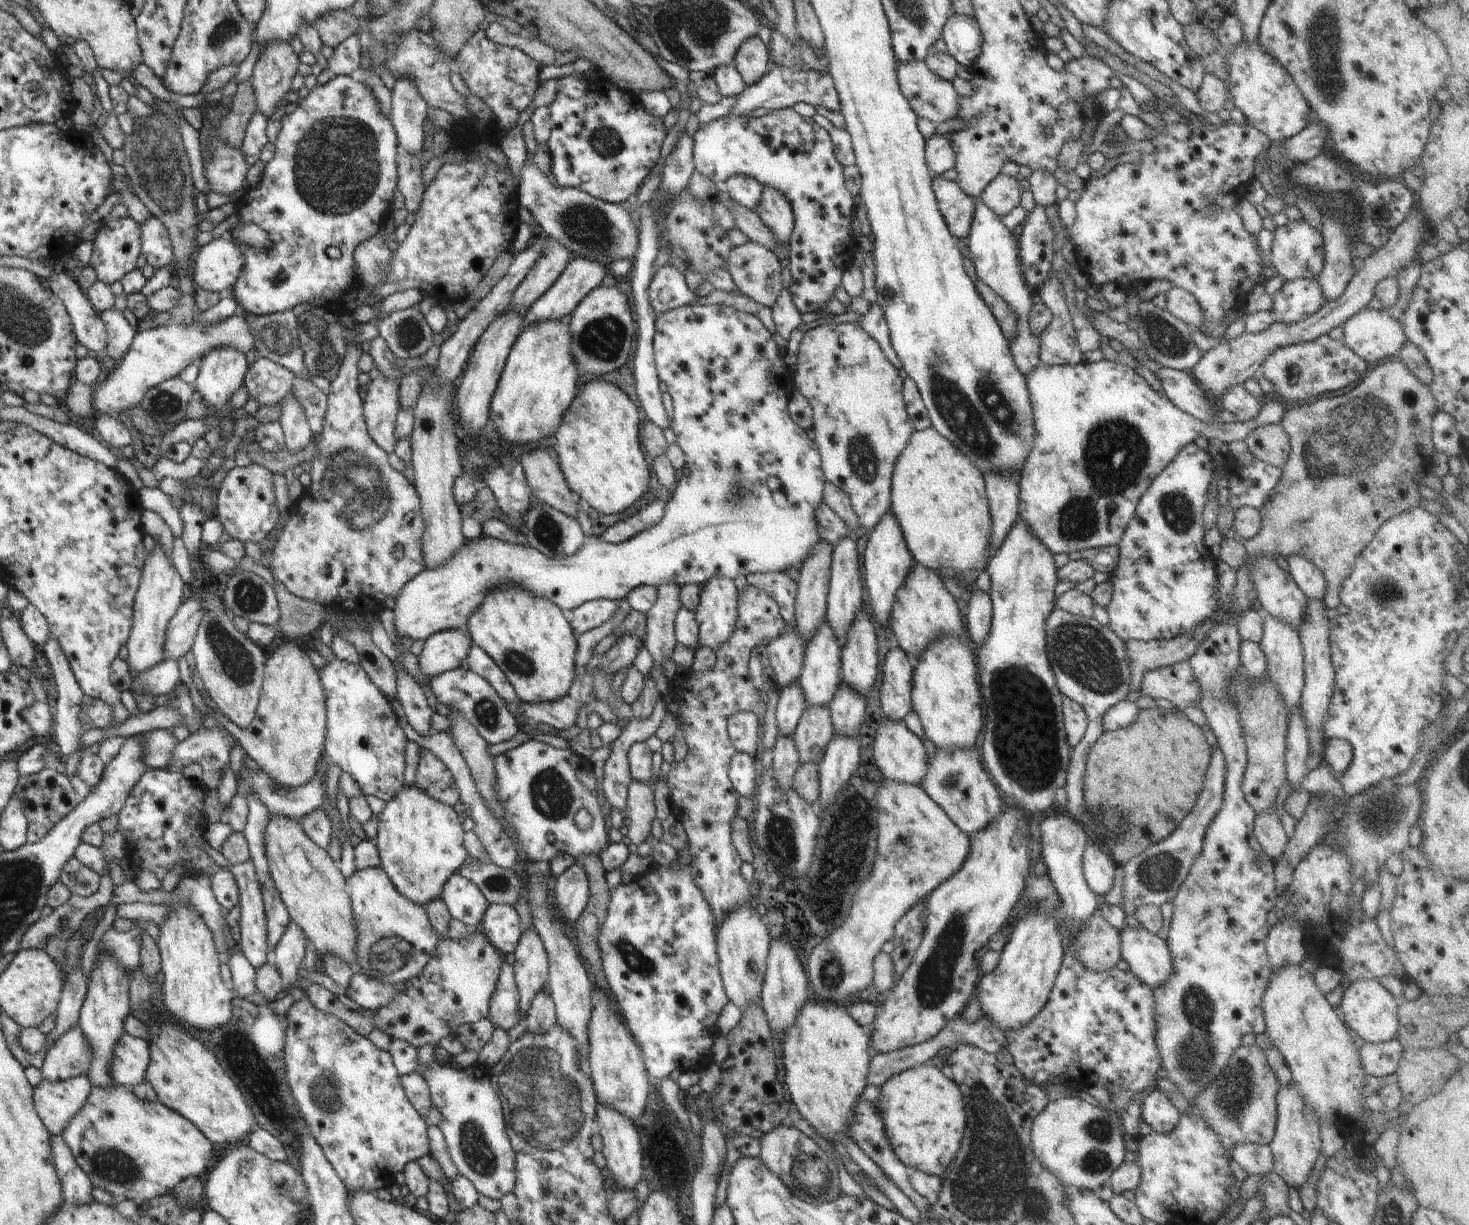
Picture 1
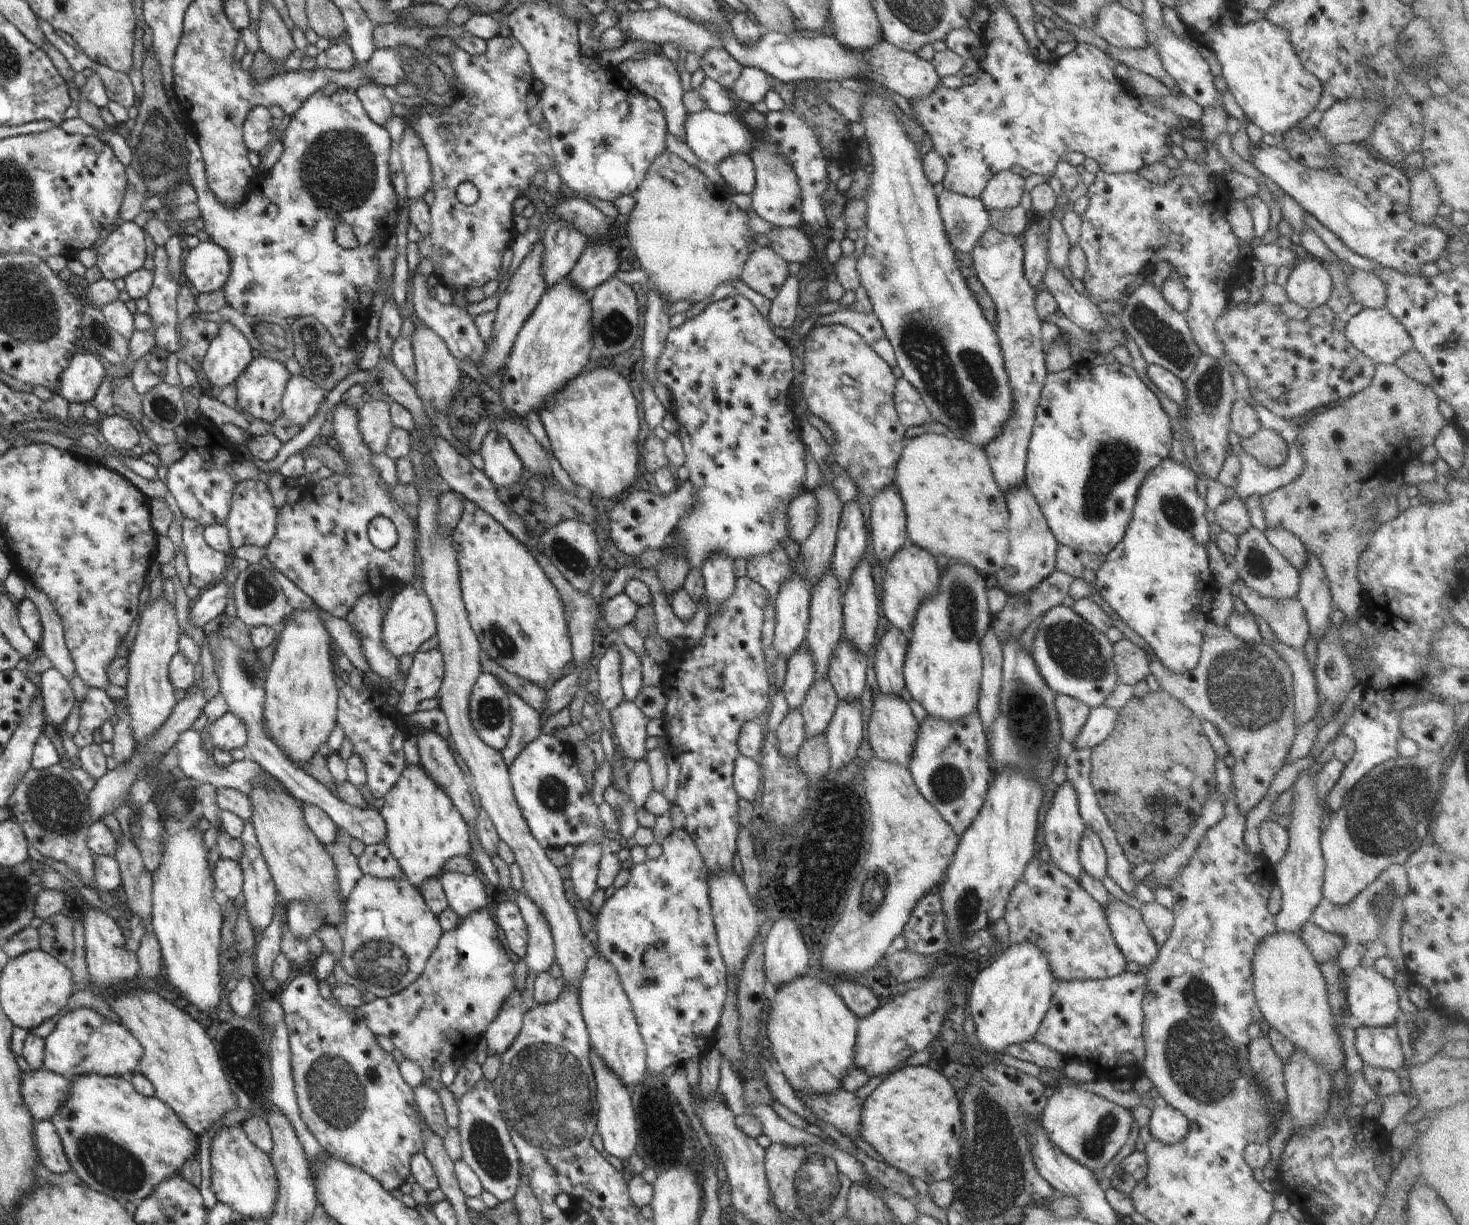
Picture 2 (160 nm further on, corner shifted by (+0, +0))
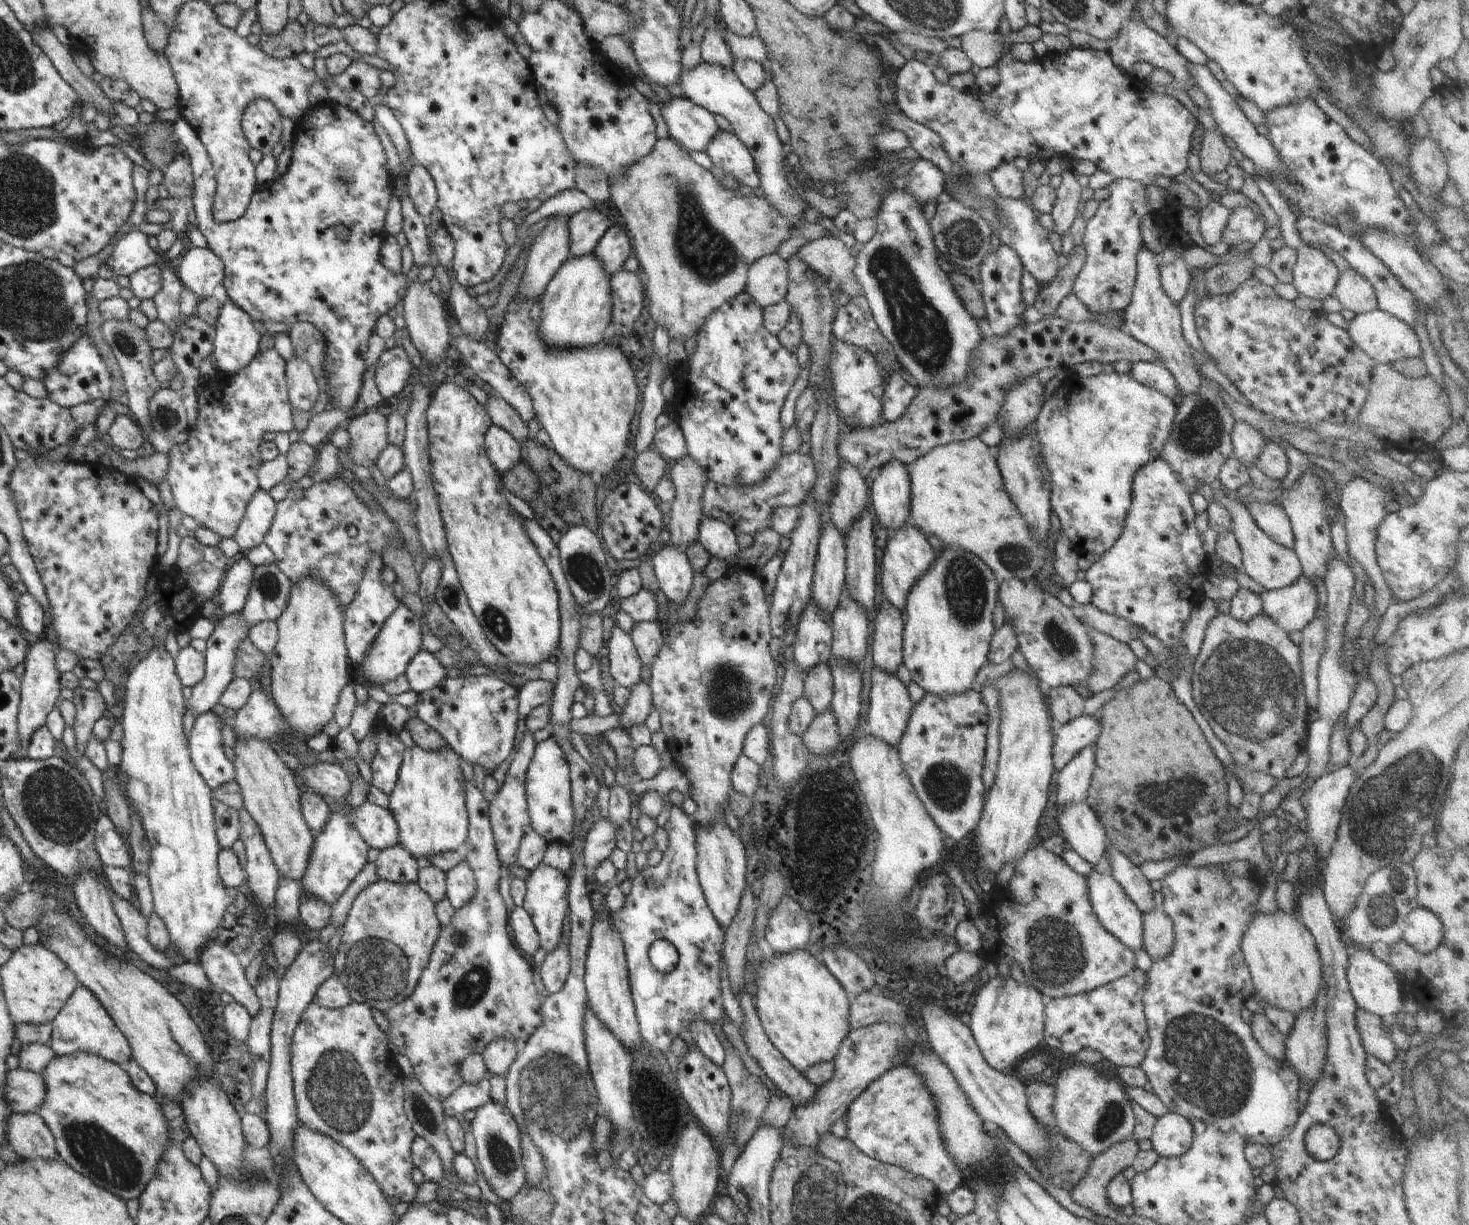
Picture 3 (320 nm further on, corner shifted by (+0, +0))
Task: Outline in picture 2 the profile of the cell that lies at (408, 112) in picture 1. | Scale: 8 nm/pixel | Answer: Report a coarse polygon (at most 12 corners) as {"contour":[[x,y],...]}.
{"contour":[[406,125],[395,147],[415,201],[433,185],[429,156]]}

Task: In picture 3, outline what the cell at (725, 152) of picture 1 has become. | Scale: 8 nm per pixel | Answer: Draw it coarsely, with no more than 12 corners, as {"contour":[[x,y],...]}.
{"contour":[[684,96],[662,102],[669,137],[707,152],[723,131],[710,112]]}

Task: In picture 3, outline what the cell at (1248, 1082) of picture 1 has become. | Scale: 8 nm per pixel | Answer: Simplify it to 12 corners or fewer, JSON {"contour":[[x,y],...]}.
{"contour":[[1264,1013],[1251,1019],[1253,1037],[1279,1063],[1285,1060],[1285,1036]]}

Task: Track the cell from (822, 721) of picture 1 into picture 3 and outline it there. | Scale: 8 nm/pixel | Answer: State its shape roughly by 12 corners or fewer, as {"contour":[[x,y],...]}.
{"contour":[[827,663],[803,676],[803,696],[817,714],[831,708],[833,676]]}

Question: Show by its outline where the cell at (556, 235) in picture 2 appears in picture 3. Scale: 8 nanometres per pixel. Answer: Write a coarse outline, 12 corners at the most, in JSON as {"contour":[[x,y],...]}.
{"contour":[[599,208],[569,218],[570,257],[592,253],[611,226]]}

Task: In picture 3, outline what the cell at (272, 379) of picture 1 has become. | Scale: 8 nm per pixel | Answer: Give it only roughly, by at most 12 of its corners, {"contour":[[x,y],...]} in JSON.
{"contour":[[259,350],[197,394],[167,453],[174,507],[222,539],[290,432],[286,361]]}

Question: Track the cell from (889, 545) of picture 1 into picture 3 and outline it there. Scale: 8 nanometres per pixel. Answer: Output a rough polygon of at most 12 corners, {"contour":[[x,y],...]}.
{"contour":[[900,461],[881,466],[870,489],[890,534],[910,521],[911,482]]}

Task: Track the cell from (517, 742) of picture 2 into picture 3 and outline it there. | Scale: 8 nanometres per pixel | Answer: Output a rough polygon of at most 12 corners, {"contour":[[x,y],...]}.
{"contour":[[526,731],[489,819],[503,872],[530,830],[525,789],[535,746]]}

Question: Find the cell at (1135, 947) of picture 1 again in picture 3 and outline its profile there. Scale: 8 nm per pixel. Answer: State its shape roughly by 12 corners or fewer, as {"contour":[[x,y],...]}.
{"contour":[[1108,873],[1085,878],[1100,924],[1143,950],[1143,914]]}

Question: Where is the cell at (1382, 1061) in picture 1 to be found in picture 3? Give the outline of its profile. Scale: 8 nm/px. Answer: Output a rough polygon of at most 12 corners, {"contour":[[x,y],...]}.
{"contour":[[1356,1007],[1356,1026],[1365,1051],[1388,1065],[1397,1046],[1382,1019]]}

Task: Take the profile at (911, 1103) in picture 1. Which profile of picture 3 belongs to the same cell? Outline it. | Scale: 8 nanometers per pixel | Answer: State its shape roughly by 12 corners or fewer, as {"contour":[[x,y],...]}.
{"contour":[[913,1068],[876,1077],[850,1103],[866,1156],[964,1184],[933,1098]]}

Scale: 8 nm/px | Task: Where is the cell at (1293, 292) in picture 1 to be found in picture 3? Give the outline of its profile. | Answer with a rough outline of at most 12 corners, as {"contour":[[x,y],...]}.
{"contour":[[1308,245],[1296,252],[1291,283],[1319,301],[1333,296],[1341,272]]}

